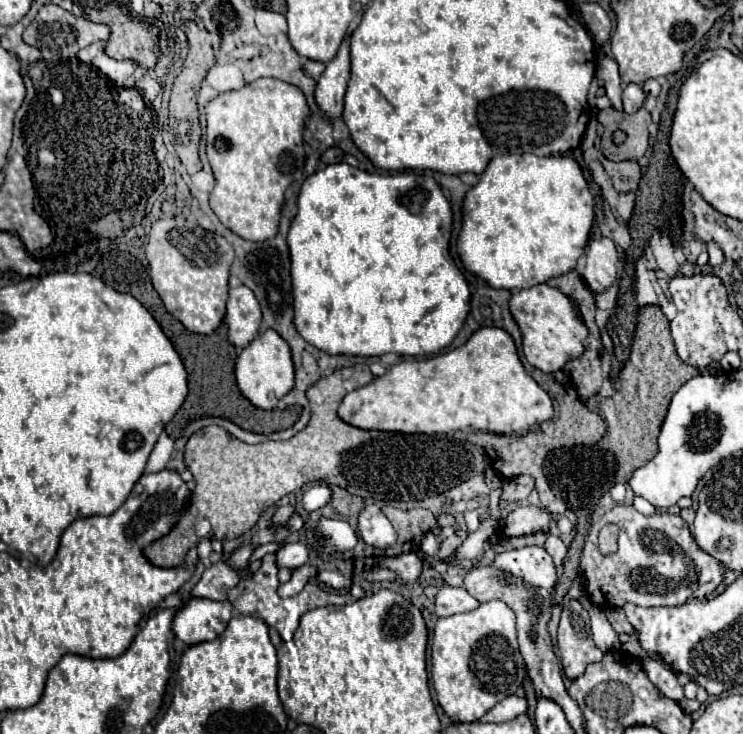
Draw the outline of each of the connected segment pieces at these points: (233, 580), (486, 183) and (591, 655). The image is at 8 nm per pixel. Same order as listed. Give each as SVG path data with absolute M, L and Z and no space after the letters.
M221 560L203 572L201 580L195 584L195 596L209 600L227 600L227 590L237 586L239 580L239 574Z
M499 154L479 176L477 186L473 186L465 196L463 228L459 234L457 250L463 266L475 276L483 278L489 286L505 290L523 290L547 282L549 278L571 272L587 246L593 220L593 194L589 190L581 166L573 158Z
M567 600L563 604L557 632L557 650L561 656L563 672L569 680L579 678L587 664L599 662L603 658L603 652L591 638L589 614L577 600Z

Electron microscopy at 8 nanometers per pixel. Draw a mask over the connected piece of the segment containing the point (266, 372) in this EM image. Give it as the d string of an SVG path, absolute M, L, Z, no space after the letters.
M265 330L237 358L235 376L237 376L237 384L243 392L243 396L249 398L251 404L255 404L257 408L263 408L263 410L275 408L277 402L295 384L295 366L291 360L289 344L275 330Z

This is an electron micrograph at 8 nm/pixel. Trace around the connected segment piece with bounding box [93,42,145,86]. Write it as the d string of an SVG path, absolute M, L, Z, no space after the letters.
M101 42L101 48L99 52L95 54L93 58L93 64L105 72L109 78L121 82L123 86L133 86L135 82L139 82L145 74L145 68L141 64L137 64L135 60L115 60L115 58L109 58L103 50L105 42Z

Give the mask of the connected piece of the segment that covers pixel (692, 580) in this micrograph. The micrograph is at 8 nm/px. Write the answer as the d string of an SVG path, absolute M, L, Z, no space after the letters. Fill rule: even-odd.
M617 504L591 526L581 554L581 574L587 596L603 610L621 608L627 602L637 606L681 606L691 598L705 598L723 580L721 564L697 548L681 516L659 512L643 516L627 504ZM609 522L621 528L619 550L611 556L603 556L597 550L597 534L601 526Z

